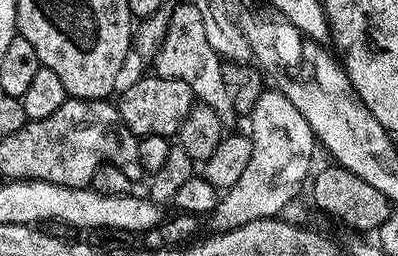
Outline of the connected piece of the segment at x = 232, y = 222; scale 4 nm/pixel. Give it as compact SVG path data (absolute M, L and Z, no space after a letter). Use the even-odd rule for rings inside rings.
M275 90L261 91L258 102L250 113L250 120L252 120L250 166L246 166L242 178L234 182L234 186L227 188L216 204L214 228L218 232L246 226L246 222L279 217L283 213L280 211L303 188L305 191L310 173L313 171L312 151L317 151L318 141L310 130L310 122L302 118L298 106L294 106L290 98ZM308 171L310 171L309 176Z

